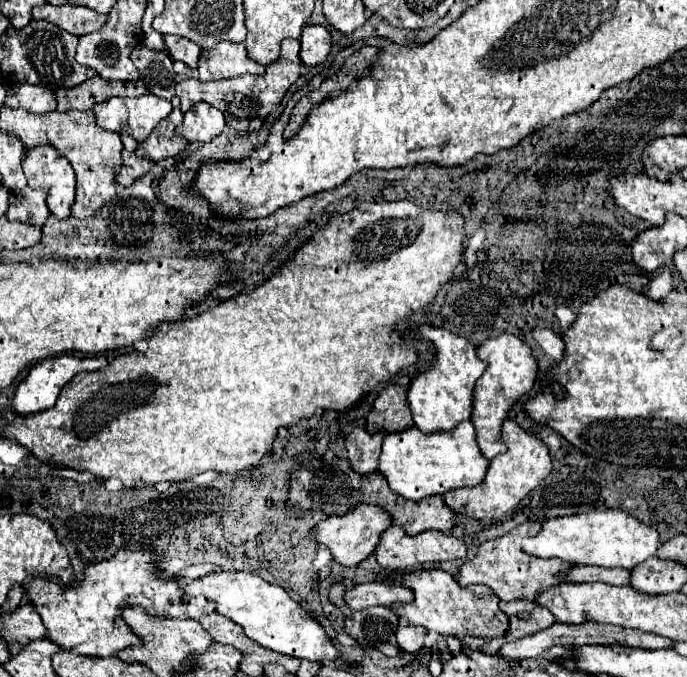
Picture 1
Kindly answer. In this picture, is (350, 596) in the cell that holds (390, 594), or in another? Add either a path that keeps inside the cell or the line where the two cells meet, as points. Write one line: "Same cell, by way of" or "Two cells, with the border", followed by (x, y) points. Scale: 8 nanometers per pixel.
Same cell, by way of (368, 589)

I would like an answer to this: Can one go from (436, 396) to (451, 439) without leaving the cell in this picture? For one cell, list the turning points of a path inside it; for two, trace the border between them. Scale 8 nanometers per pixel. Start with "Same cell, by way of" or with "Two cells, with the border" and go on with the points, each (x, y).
Two cells, with the border (414, 425), (416, 425), (416, 428), (419, 428), (422, 432), (432, 433), (452, 430), (452, 428), (454, 426), (459, 425), (460, 422), (470, 420)

